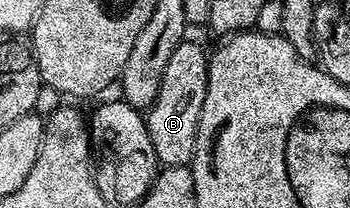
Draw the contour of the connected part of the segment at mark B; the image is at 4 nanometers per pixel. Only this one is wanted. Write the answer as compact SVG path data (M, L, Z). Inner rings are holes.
M185 39L169 55L169 63L165 67L165 75L161 79L161 87L157 91L157 99L150 109L146 110L145 120L149 139L153 143L155 160L160 166L190 166L195 157L197 143L197 127L201 119L201 107L205 103L207 90L208 50L203 50L197 42Z

